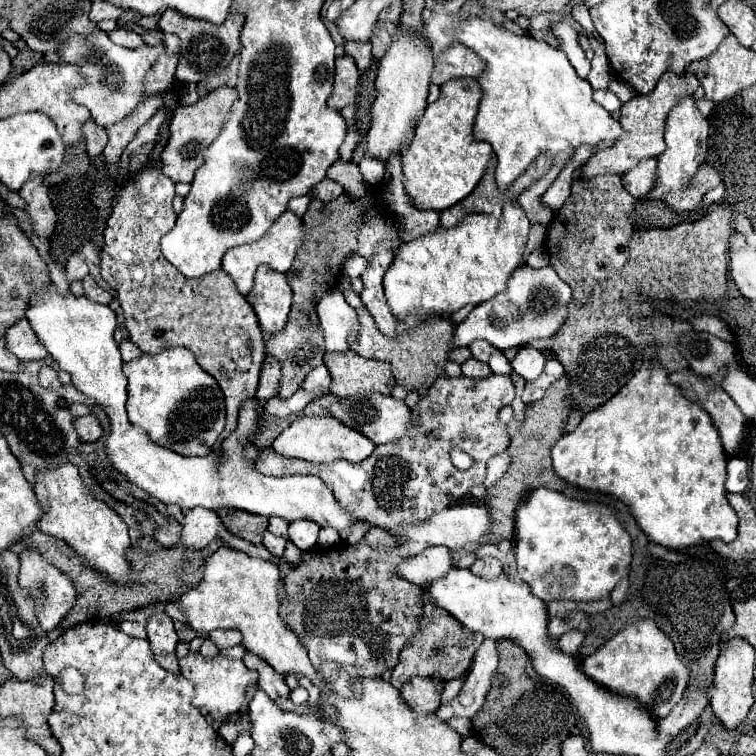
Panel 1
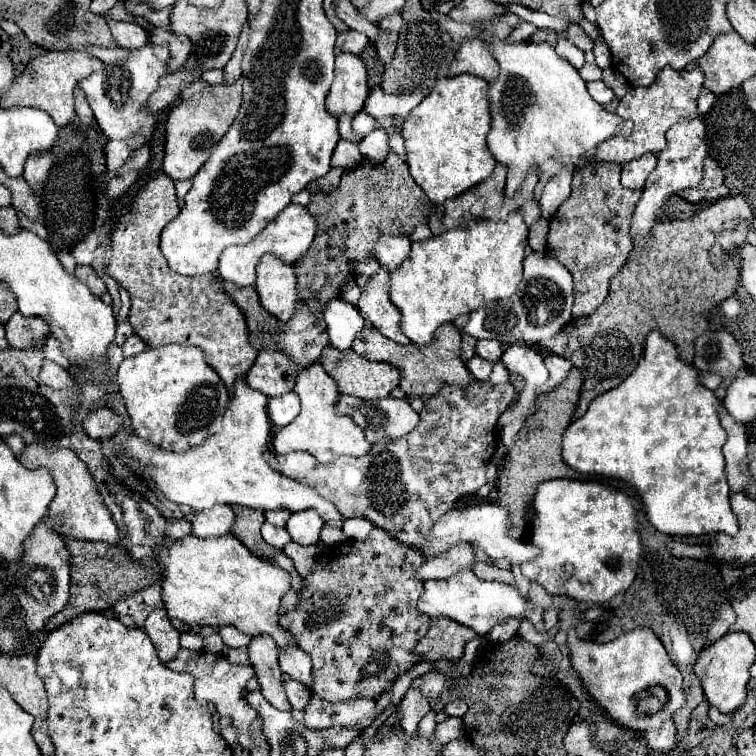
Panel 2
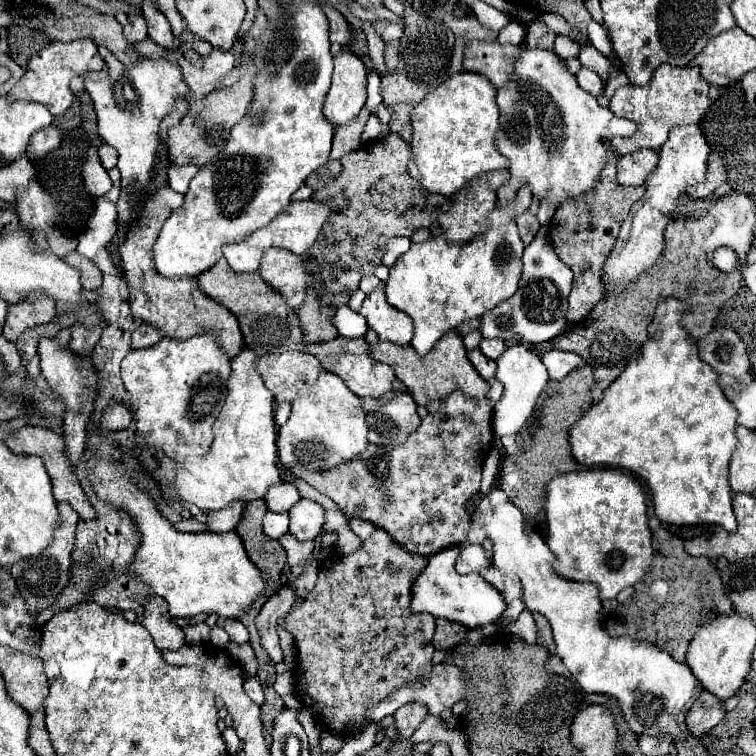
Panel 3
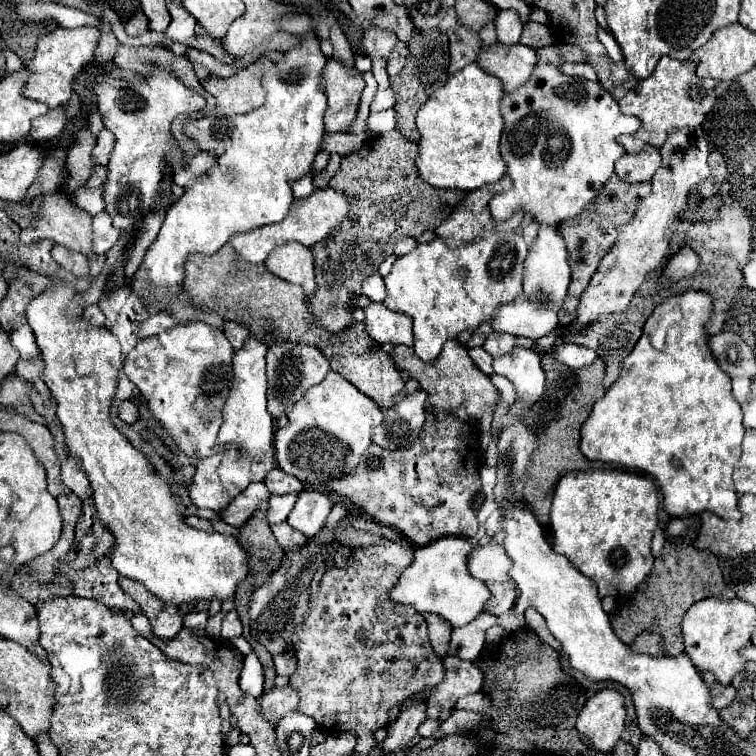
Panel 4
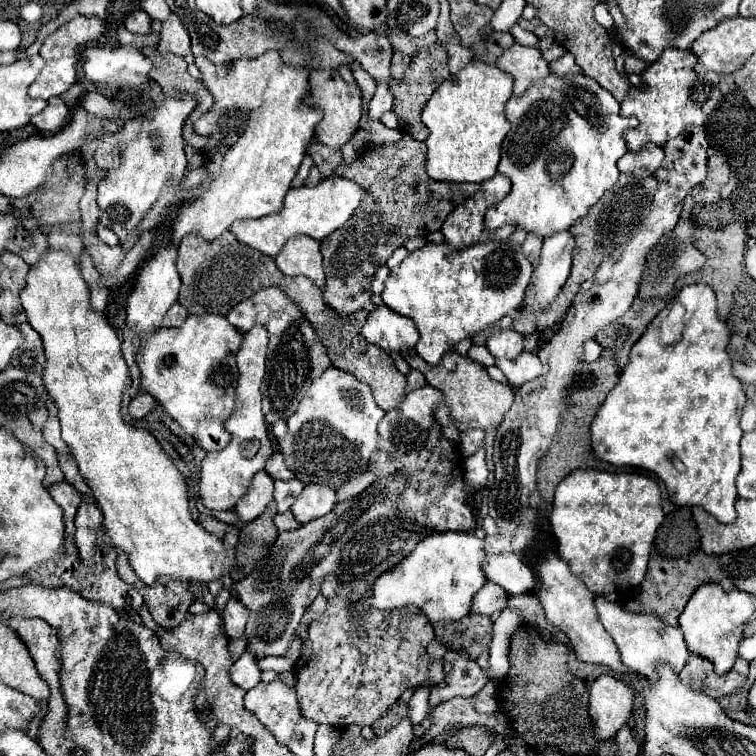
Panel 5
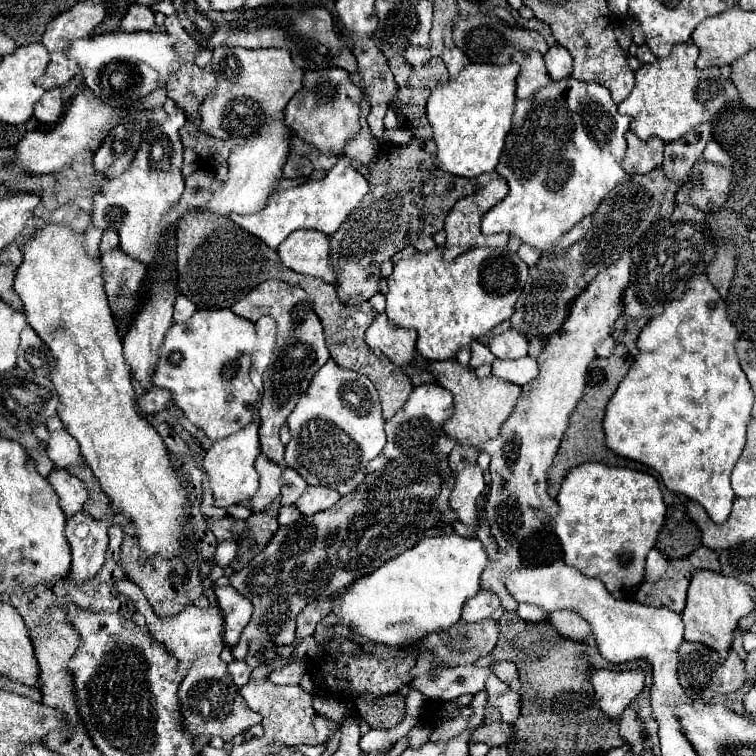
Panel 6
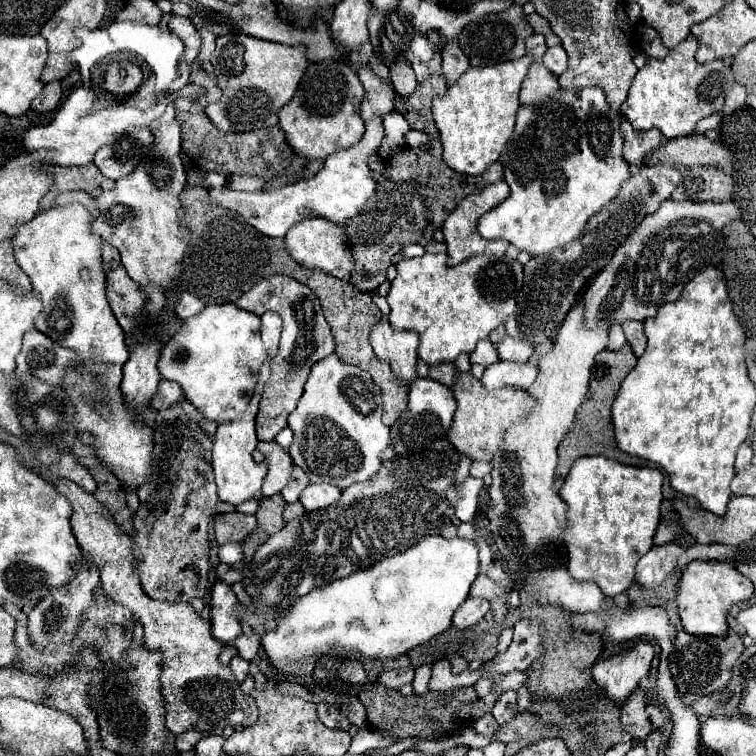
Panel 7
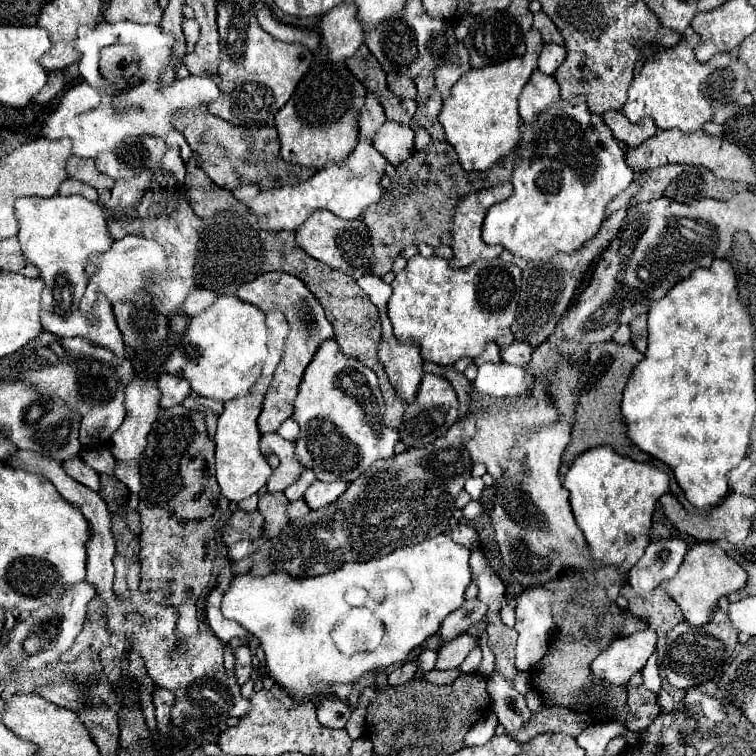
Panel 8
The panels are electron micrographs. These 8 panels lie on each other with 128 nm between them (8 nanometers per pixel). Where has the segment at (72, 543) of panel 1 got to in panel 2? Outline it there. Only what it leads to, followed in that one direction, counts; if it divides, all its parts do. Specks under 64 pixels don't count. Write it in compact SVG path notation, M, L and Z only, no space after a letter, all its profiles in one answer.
M26 446L20 460L30 470L48 468L52 474L52 480L56 482L56 496L50 502L50 508L46 512L46 518L60 520L60 524L56 524L54 530L58 530L62 536L86 540L86 542L118 544L122 540L124 534L118 528L118 524L114 522L102 496L98 494L94 478L86 470L84 462L72 450L46 450L44 446Z

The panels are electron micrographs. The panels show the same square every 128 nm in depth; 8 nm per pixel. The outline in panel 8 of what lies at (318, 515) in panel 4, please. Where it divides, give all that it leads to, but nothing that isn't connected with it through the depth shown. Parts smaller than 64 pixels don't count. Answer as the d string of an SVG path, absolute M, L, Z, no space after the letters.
M316 480L306 490L304 500L312 510L318 510L318 508L324 508L324 506L332 504L346 488L348 488L346 482L320 482L320 480Z

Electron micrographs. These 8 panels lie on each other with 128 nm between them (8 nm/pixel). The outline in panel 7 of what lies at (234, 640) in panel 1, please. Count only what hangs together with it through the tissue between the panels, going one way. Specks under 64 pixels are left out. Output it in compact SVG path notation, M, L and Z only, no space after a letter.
M216 582L214 590L212 590L212 634L214 638L218 638L222 644L232 642L234 638L238 638L242 634L242 626L240 626L240 618L236 616L236 606L238 606L238 598L232 590L232 586L224 584L224 582Z

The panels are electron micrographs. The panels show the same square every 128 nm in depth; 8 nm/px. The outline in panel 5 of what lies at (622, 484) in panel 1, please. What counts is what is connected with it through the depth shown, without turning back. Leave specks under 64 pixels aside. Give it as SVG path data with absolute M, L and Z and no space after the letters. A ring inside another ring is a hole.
M708 284L684 286L680 298L676 296L634 344L626 370L622 370L618 384L610 390L590 426L590 442L596 458L614 466L636 466L654 472L666 484L672 504L702 506L724 524L732 524L738 518L734 502L738 500L736 478L742 470L740 416L746 404L740 380L732 376L732 362L726 352L728 338L728 326L716 314L714 290ZM662 324L678 330L674 344L660 342Z

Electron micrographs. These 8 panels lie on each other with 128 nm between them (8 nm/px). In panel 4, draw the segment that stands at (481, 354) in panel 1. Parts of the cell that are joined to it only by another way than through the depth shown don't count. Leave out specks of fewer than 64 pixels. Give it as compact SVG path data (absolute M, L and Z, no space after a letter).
M492 332L492 334L486 338L486 342L484 342L482 348L484 348L490 356L496 358L496 356L502 356L502 354L510 352L514 346L516 346L516 338L514 338L514 336Z

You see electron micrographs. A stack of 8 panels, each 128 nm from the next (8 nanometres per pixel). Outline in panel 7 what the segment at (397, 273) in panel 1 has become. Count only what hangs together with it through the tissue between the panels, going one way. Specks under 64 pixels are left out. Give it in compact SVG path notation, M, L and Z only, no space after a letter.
M424 254L412 260L400 260L396 264L398 276L390 284L386 296L390 304L390 326L394 330L414 330L420 336L418 356L426 364L454 362L458 354L474 352L478 340L488 338L488 334L504 324L504 320L516 312L516 296L522 290L522 264L508 256L472 256L458 266L446 266L444 254Z

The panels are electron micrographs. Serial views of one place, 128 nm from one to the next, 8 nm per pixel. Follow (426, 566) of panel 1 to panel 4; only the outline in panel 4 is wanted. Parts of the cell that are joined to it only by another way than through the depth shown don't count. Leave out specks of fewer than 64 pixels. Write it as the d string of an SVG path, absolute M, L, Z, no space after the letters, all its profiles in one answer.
M500 544L474 546L468 554L468 572L482 582L504 582L508 580L510 560Z

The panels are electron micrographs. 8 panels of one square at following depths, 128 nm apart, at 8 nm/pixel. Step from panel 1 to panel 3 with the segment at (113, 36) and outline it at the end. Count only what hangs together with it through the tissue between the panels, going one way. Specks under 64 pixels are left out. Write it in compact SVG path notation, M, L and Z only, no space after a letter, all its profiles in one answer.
M130 16L128 22L124 24L124 36L130 44L142 42L148 34L146 34L146 20L142 16Z

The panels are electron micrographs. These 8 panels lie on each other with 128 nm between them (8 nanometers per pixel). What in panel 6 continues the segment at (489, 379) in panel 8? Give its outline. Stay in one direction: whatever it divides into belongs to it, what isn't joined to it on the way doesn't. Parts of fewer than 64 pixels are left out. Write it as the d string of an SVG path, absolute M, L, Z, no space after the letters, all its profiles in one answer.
M524 356L518 360L494 360L492 374L506 380L506 382L526 386L540 374L540 368L538 368L536 358Z

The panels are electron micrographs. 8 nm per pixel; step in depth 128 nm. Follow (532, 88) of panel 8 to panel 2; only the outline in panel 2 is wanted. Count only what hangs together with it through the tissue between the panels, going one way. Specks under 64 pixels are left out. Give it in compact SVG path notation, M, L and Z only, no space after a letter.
M478 38L464 40L456 52L454 62L448 68L448 76L458 74L472 74L484 80L494 80L498 76L498 62L490 50L486 50L486 44Z

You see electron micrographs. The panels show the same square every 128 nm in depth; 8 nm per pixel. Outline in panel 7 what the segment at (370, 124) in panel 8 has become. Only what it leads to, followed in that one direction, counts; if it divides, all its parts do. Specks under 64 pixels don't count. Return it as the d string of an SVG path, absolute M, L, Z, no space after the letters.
M366 66L358 68L358 78L364 86L364 100L362 100L364 122L394 110L394 88L390 82L384 82L378 74L374 74Z

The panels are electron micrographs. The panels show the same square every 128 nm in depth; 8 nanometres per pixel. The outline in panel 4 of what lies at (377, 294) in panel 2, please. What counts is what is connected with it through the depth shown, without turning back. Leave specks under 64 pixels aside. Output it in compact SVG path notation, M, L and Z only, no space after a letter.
M370 302L366 308L364 326L372 340L380 344L412 346L412 320L406 314L386 308L382 302Z

